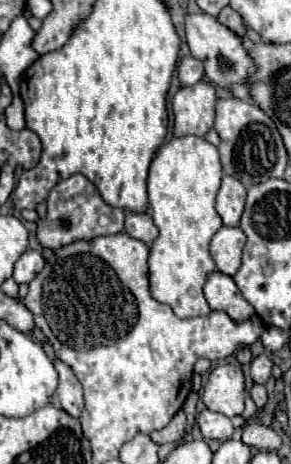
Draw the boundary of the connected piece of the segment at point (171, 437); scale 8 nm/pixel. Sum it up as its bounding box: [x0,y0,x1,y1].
[150,410,186,446]

